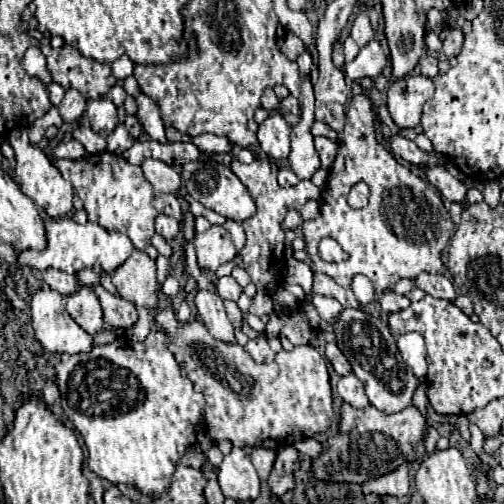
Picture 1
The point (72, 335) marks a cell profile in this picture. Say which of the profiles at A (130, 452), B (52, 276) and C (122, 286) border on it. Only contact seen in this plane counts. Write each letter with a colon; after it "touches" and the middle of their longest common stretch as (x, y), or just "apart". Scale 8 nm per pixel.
A: touches (81, 352)
B: touches (54, 289)
C: apart

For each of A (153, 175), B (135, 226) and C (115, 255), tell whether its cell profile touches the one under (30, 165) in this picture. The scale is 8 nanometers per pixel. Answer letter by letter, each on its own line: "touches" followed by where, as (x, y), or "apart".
A: apart
B: touches (63, 176)
C: touches (58, 217)

